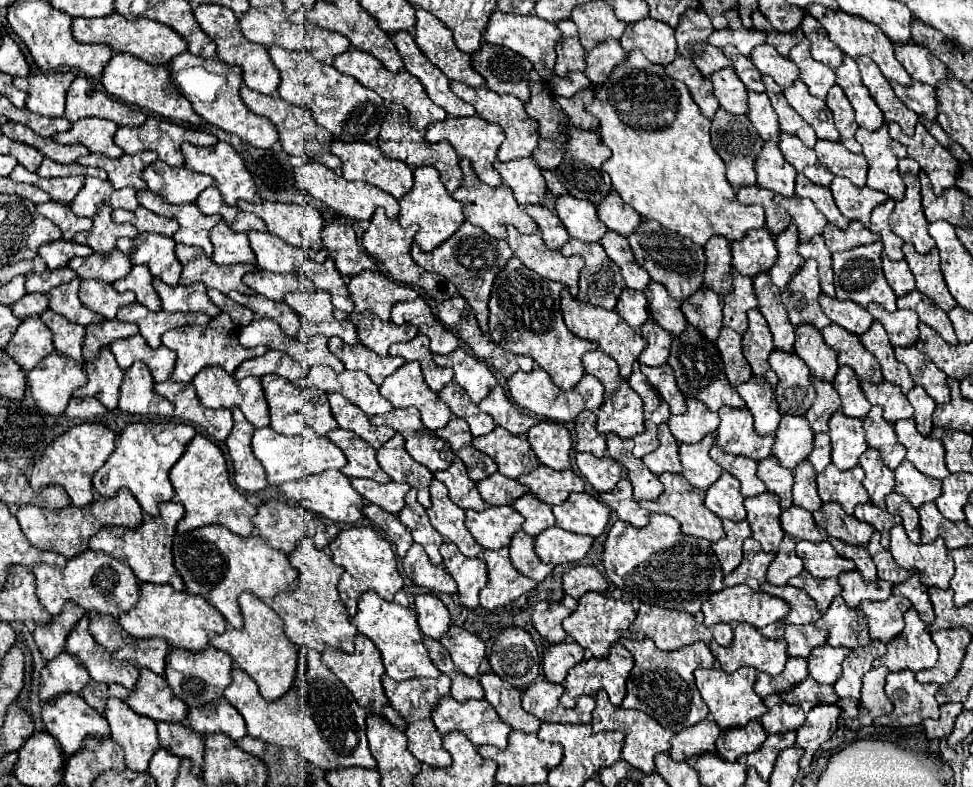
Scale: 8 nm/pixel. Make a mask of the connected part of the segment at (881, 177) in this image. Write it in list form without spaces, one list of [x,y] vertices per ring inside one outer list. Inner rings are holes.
[[[887,123],[876,132],[866,132],[864,128],[858,128],[856,140],[868,160],[866,186],[886,192],[892,200],[902,200],[904,182],[898,174],[898,160],[908,157],[907,148],[890,138]]]

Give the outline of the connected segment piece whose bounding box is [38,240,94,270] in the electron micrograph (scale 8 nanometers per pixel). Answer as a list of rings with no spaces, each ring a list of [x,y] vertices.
[[[58,240],[54,244],[42,244],[42,248],[38,250],[40,258],[48,264],[50,270],[62,268],[68,264],[68,260],[76,258],[76,256],[90,256],[94,250],[86,244],[76,244],[76,242],[66,242],[66,240]]]

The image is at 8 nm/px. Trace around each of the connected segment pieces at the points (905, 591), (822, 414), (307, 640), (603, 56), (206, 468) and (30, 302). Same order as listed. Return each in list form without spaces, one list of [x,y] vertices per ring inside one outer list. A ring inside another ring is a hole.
[[[914,572],[908,580],[904,580],[904,582],[900,582],[900,584],[894,584],[892,594],[908,598],[908,600],[914,604],[914,608],[918,610],[920,618],[922,618],[926,624],[932,624],[932,622],[934,622],[936,616],[934,616],[934,610],[932,610],[932,602],[930,602],[930,598],[928,598],[928,588],[920,582],[920,578],[918,578],[916,572]]]
[[[814,378],[812,386],[816,388],[816,400],[808,408],[806,418],[814,432],[828,432],[828,420],[830,420],[832,412],[840,408],[840,396],[834,390],[834,386],[826,380]]]
[[[304,536],[296,550],[290,554],[290,562],[298,570],[298,588],[286,590],[278,596],[272,598],[270,608],[282,618],[284,622],[284,632],[286,636],[298,644],[298,646],[308,646],[316,648],[318,652],[324,652],[324,644],[340,648],[344,652],[354,652],[354,636],[356,628],[350,622],[350,616],[346,612],[346,606],[342,604],[338,596],[338,580],[344,574],[342,566],[336,566],[332,558],[314,546],[310,536]]]
[[[604,40],[602,44],[598,44],[598,48],[592,48],[586,54],[584,74],[592,84],[602,84],[610,76],[612,68],[620,64],[624,58],[626,52],[622,50],[618,40]]]
[[[196,434],[192,438],[186,452],[182,454],[182,460],[170,470],[170,482],[180,504],[186,510],[184,518],[176,526],[178,532],[188,532],[206,524],[222,524],[238,536],[250,536],[254,532],[250,518],[256,514],[256,508],[248,504],[246,498],[230,484],[222,450],[212,444],[206,436]]]
[[[26,294],[22,296],[22,300],[14,302],[12,312],[16,318],[24,320],[26,316],[40,316],[44,310],[48,310],[48,296],[46,294]]]

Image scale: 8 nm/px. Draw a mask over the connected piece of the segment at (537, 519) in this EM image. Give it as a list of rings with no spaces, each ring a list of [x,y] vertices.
[[[524,494],[522,498],[518,498],[514,502],[514,508],[526,518],[526,522],[522,524],[522,530],[530,536],[538,536],[542,530],[550,528],[556,524],[556,518],[552,514],[552,508],[548,504],[544,504],[542,500],[538,500],[534,494]]]

